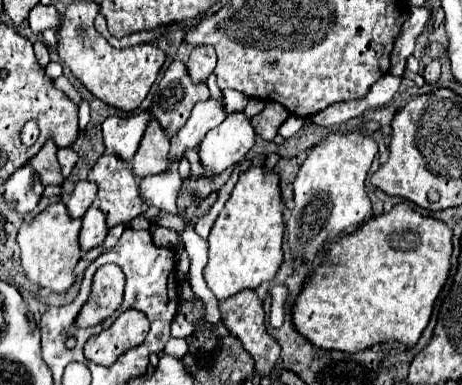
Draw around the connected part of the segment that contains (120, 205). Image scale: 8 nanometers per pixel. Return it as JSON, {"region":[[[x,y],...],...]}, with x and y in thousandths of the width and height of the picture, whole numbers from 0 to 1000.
{"region":[[[223,400],[210,416],[210,426],[197,436],[188,468],[206,473],[214,483],[210,530],[219,540],[219,551],[232,561],[236,592],[245,592],[249,582],[279,582],[288,566],[297,566],[301,556],[310,556],[323,540],[323,530],[301,504],[301,468],[288,457],[284,421],[253,410],[253,400]]]}

